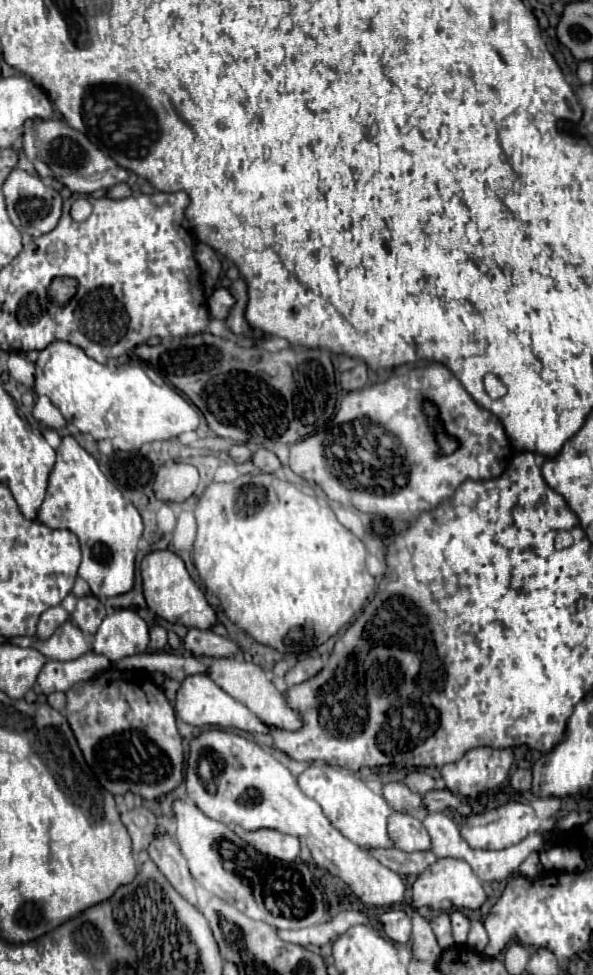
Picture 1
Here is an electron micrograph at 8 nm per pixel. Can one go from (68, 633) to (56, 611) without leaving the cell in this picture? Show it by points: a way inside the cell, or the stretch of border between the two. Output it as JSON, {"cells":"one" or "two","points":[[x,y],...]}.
{"cells":"two","points":[[35,635],[37,638],[40,639],[50,638],[67,620],[70,619]]}

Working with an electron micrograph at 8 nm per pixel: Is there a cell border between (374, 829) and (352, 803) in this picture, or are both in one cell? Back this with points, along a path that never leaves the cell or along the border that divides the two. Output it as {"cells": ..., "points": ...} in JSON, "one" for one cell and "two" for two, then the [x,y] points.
{"cells":"one","points":[[367,815]]}

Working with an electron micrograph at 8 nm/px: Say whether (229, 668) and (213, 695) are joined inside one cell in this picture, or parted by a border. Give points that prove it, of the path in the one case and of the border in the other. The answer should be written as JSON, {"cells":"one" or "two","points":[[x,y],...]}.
{"cells":"two","points":[[207,673],[207,676],[212,678],[213,682],[217,683],[217,686],[221,687],[221,690],[227,692],[237,702],[244,704],[262,721]]}

